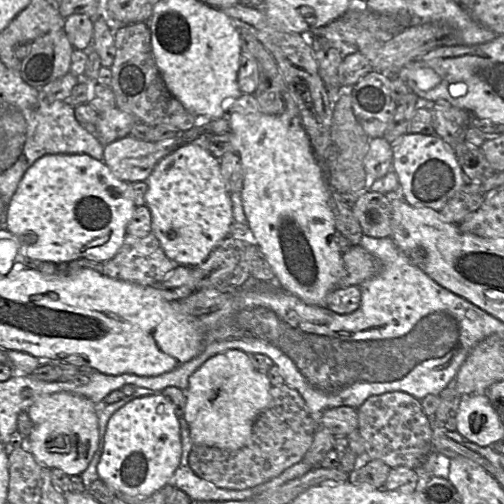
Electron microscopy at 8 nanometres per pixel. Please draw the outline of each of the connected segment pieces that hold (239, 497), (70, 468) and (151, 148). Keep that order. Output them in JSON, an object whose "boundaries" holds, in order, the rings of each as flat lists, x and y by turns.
{"boundaries":[[[178,417,180,425,182,453,178,468,171,478,171,484,186,493,192,501,243,501,251,500,257,495,278,487,292,479,298,478,311,470,304,461,300,461,283,471,280,475,253,488,229,490,215,486,198,477,189,466,189,454,194,444,190,437,188,423]],[[58,392,36,399,27,413,32,430,21,447,49,469,60,469,69,476,81,475,99,444,98,407,83,396]],[[126,136,106,145,103,162,124,182,146,182,156,164,182,144,180,139,146,142]]]}

